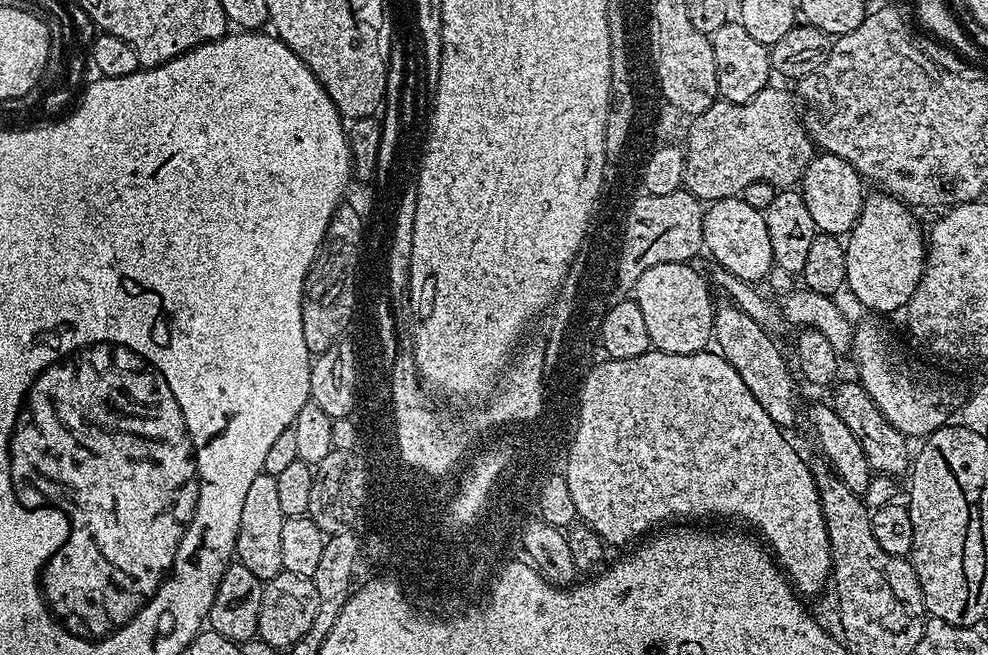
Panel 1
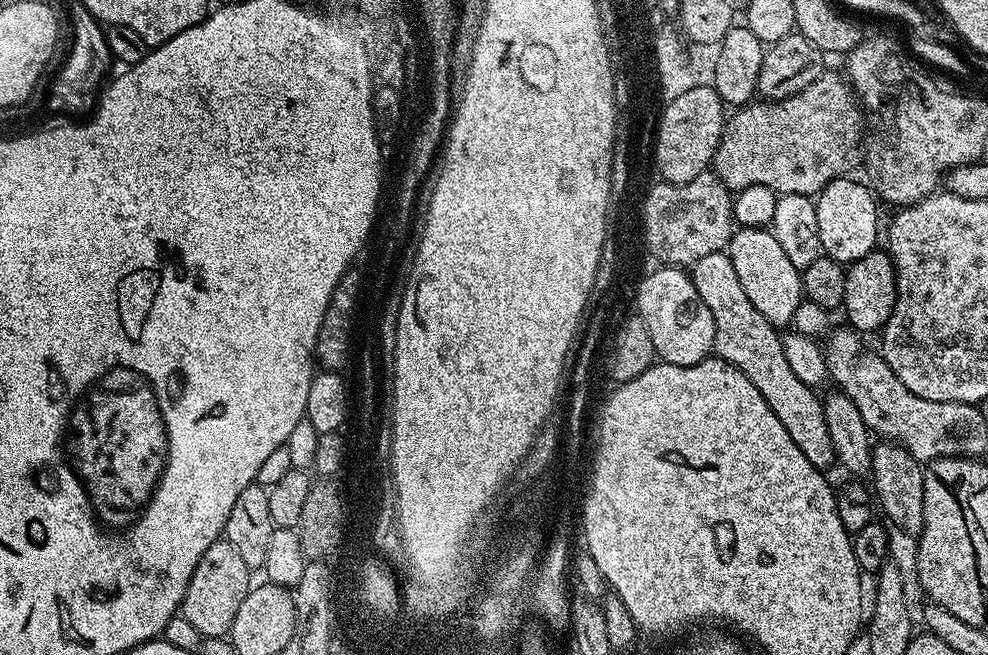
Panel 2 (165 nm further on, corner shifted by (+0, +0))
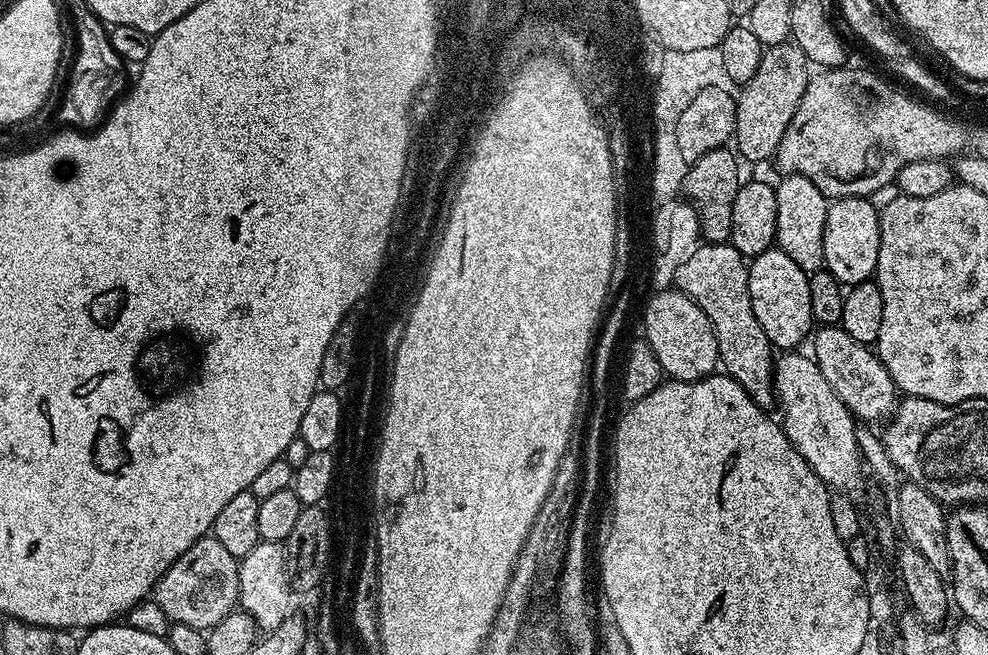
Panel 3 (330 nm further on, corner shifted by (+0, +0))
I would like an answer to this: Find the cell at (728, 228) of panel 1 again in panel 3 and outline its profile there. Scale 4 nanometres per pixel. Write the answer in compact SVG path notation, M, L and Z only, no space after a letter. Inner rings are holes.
M775 246L766 249L762 254L751 257L748 264L748 285L750 286L750 306L754 306L754 318L758 318L758 323L762 325L762 330L766 330L766 338L772 343L773 349L776 350L796 350L799 349L800 343L809 339L810 333L814 328L814 321L812 319L812 311L810 310L810 282L808 281L809 273L802 270L802 266L798 266L798 262L794 262L794 258L790 258L790 254L786 254Z

